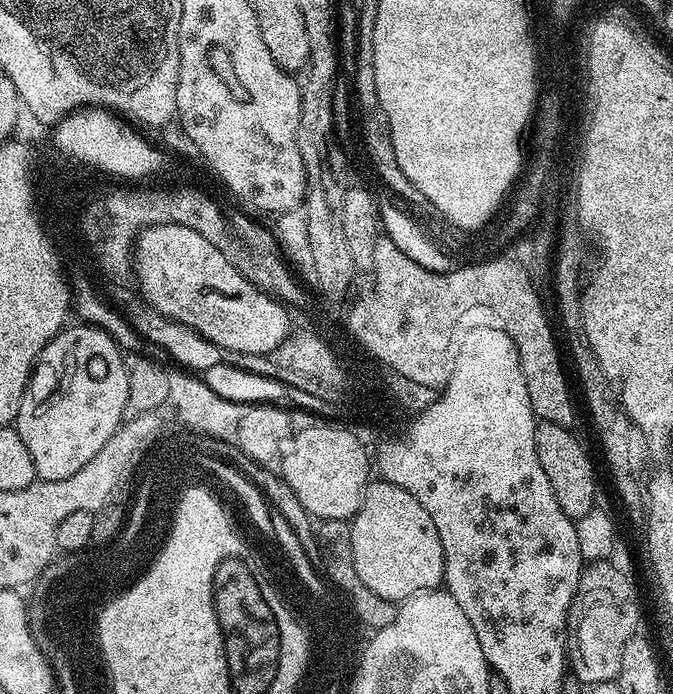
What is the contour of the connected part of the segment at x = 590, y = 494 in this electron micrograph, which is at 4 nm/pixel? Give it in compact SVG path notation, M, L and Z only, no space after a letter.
M537 423L534 430L534 450L538 450L538 462L542 462L546 478L550 478L550 486L554 490L554 498L558 498L558 506L562 506L564 513L577 522L597 507L598 500L596 468L592 465L592 456L580 445L580 440L574 433L572 428L563 428L560 424Z

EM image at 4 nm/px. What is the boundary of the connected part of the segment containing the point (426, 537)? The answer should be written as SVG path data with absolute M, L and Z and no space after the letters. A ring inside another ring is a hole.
M383 478L373 479L366 486L360 508L352 517L350 527L354 570L358 570L358 578L362 578L362 582L366 582L374 594L393 602L403 602L416 592L430 592L443 585L444 551L442 538L438 538L438 530L434 527L434 518L430 518L418 498L414 498L414 494L406 494L402 486L394 486Z

